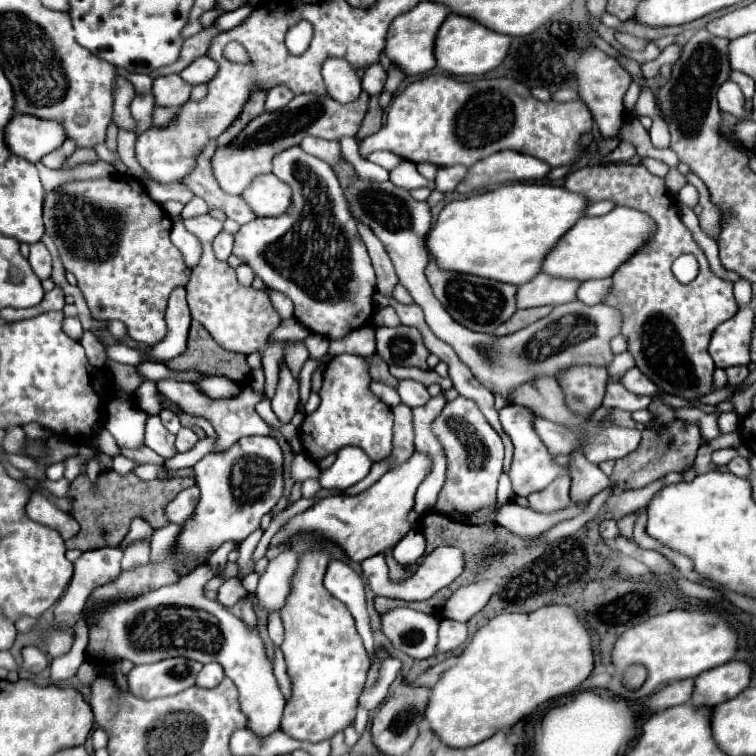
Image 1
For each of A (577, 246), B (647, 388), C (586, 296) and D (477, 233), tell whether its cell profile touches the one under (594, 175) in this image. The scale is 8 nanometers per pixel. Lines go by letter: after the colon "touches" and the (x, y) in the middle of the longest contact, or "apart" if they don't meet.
A: touches (648, 243)
B: touches (648, 377)
C: touches (610, 289)
D: touches (576, 192)

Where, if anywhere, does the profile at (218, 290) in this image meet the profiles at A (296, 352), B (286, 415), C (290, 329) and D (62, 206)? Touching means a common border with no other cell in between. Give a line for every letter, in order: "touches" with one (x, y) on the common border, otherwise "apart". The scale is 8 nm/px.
A: touches (283, 351)
B: touches (278, 379)
C: touches (272, 332)
D: touches (188, 278)

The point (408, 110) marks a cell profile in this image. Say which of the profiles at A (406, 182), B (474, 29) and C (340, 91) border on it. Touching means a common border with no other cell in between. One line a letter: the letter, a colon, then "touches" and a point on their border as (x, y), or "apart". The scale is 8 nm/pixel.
A: touches (410, 162)
B: touches (462, 77)
C: apart

